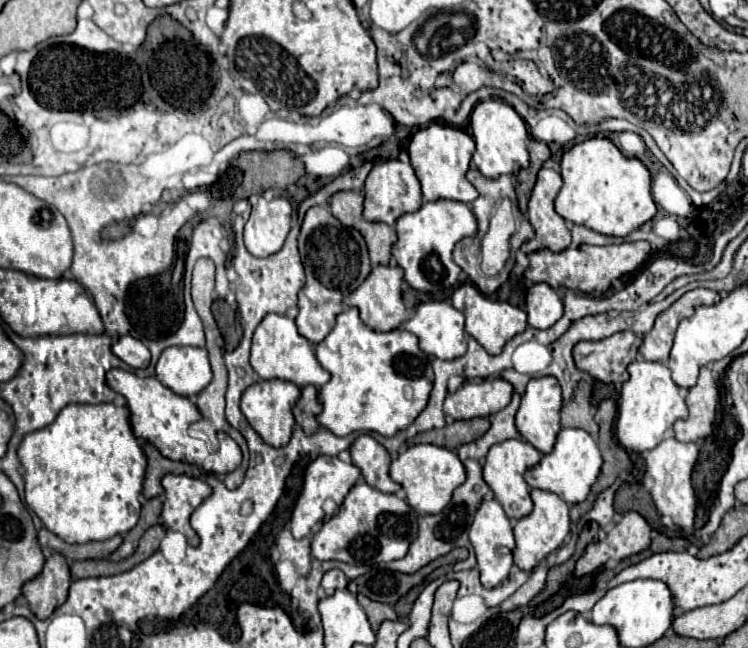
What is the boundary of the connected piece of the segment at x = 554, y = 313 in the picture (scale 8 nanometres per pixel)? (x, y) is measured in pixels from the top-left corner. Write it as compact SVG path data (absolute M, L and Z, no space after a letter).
M536 283L528 289L526 309L528 325L536 329L548 329L562 317L562 299L550 285Z

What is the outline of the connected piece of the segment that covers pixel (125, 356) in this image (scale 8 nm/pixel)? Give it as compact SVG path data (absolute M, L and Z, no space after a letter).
M124 335L118 339L118 343L112 345L112 351L116 357L120 357L124 363L128 363L134 369L146 369L150 363L150 351L148 347L130 335Z

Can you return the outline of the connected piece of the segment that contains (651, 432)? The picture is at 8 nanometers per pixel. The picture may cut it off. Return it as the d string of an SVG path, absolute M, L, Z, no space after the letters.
M640 359L628 365L628 373L630 377L620 391L616 437L624 449L642 453L654 449L668 435L674 421L686 417L688 409L680 387L670 379L670 369L664 363Z

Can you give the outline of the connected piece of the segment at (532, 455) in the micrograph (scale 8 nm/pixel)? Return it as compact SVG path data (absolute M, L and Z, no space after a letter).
M506 439L502 443L496 443L490 447L484 463L484 481L494 491L496 501L504 507L506 515L510 519L522 519L532 511L532 499L530 499L530 487L524 481L524 473L530 465L536 465L540 461L540 451L532 447L526 441L520 439Z

